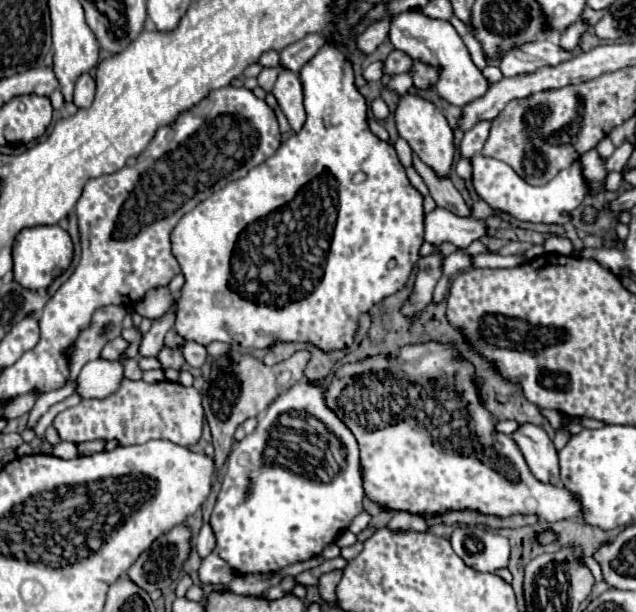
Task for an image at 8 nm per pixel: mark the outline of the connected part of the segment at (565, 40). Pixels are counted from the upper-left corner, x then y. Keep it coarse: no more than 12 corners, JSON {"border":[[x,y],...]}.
{"border":[[587,20],[571,24],[561,34],[561,48],[575,50],[589,30]]}

